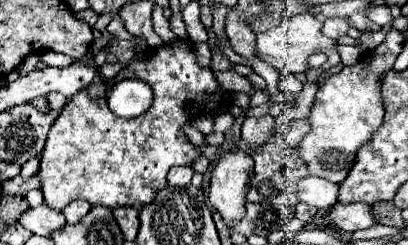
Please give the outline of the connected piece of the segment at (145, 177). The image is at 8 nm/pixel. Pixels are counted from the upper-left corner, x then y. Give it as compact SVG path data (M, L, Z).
M187 41L163 45L145 59L133 59L115 81L125 77L139 77L153 89L153 105L143 115L119 119L109 111L105 99L91 101L87 91L81 89L53 123L41 153L39 177L45 203L55 211L61 211L77 197L103 207L151 203L155 193L167 185L167 171L173 165L191 165L199 155L181 129L187 121L183 107L195 101L199 111L211 113L223 103L225 107L231 103L213 71L197 65Z

